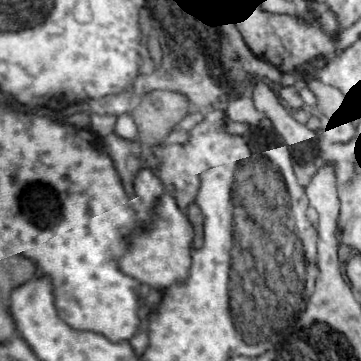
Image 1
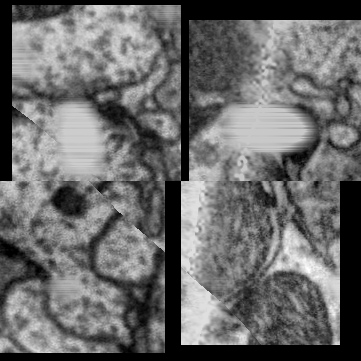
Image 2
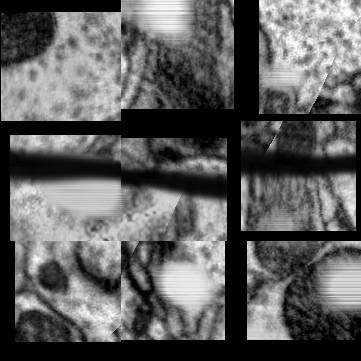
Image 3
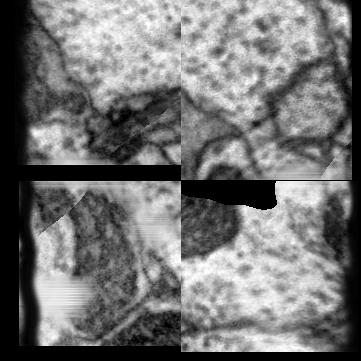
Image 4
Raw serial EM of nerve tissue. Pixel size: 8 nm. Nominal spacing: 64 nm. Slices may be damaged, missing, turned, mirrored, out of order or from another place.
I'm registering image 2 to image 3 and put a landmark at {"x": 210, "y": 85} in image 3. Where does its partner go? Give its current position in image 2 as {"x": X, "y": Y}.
{"x": 236, "y": 69}

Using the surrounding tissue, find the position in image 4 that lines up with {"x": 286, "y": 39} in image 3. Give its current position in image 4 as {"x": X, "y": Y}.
{"x": 77, "y": 47}

